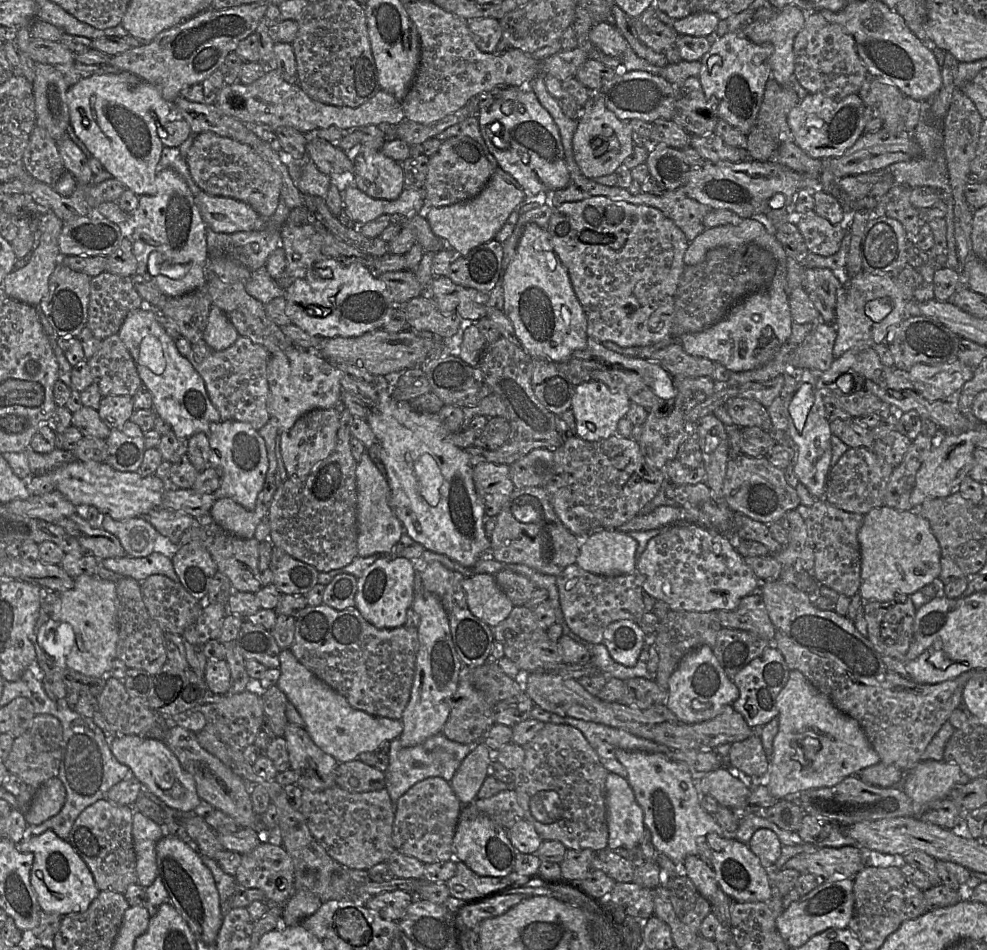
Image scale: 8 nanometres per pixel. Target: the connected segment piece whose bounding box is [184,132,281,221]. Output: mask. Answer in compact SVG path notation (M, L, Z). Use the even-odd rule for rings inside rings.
M201 132L194 135L192 146L184 159L201 191L245 202L266 221L275 213L281 197L280 177L248 145L211 132Z

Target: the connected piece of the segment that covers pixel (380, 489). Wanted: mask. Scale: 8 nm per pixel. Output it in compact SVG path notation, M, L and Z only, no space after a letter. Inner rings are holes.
M364 453L356 468L357 484L357 525L358 555L369 557L375 554L391 553L399 543L404 528L390 505L390 487L382 470L373 461L369 453Z

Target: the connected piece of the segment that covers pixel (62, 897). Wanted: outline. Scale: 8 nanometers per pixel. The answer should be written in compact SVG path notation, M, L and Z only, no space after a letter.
M53 831L24 837L15 847L22 853L34 854L30 881L43 912L60 916L84 912L99 895L100 890L87 864L66 840Z

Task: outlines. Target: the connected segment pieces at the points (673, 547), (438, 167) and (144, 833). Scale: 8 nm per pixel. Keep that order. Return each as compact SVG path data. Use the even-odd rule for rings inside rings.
M675 524L668 526L662 533L653 537L647 543L645 550L638 556L636 572L643 576L643 591L655 600L665 603L671 611L686 611L686 612L719 612L732 611L740 601L754 593L760 588L761 582L757 579L751 568L745 563L744 557L741 556L733 546L733 541L728 535L720 534L700 525Z
M467 136L449 138L429 157L427 176L422 189L424 204L429 207L444 207L473 199L484 189L494 171L478 141Z
M134 811L132 836L136 855L137 884L149 887L159 877L156 845L167 834L166 829Z

